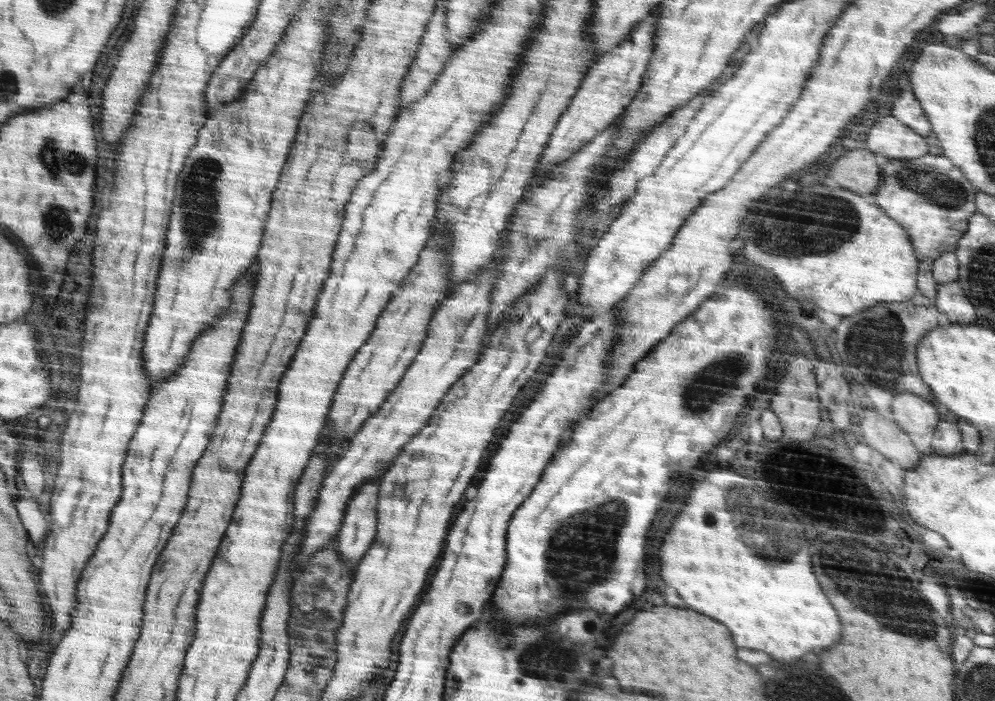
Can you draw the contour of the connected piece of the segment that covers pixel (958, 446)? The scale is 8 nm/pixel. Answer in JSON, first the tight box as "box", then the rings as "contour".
{"box":[930,413,965,455],"contour":[[[939,413],[939,421],[930,444],[932,453],[955,455],[965,450],[956,422],[954,414]]]}

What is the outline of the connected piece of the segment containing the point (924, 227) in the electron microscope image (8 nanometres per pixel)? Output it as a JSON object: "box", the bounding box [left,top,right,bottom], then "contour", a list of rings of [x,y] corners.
{"box":[872,154,979,304],"contour":[[[925,154],[920,158],[887,159],[879,168],[882,182],[872,198],[894,220],[902,222],[920,257],[918,290],[936,304],[938,286],[932,281],[932,266],[945,252],[956,250],[966,235],[970,218],[977,214],[976,198],[979,192],[972,182],[947,157]]]}

